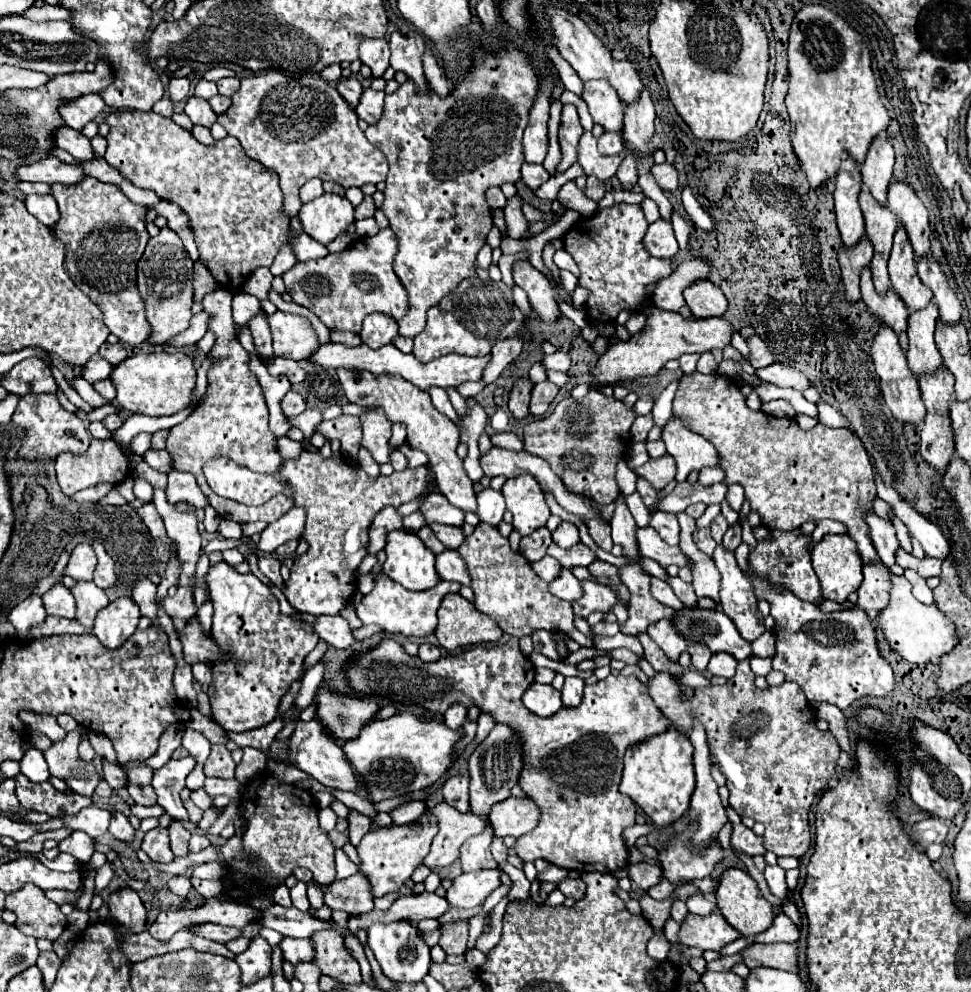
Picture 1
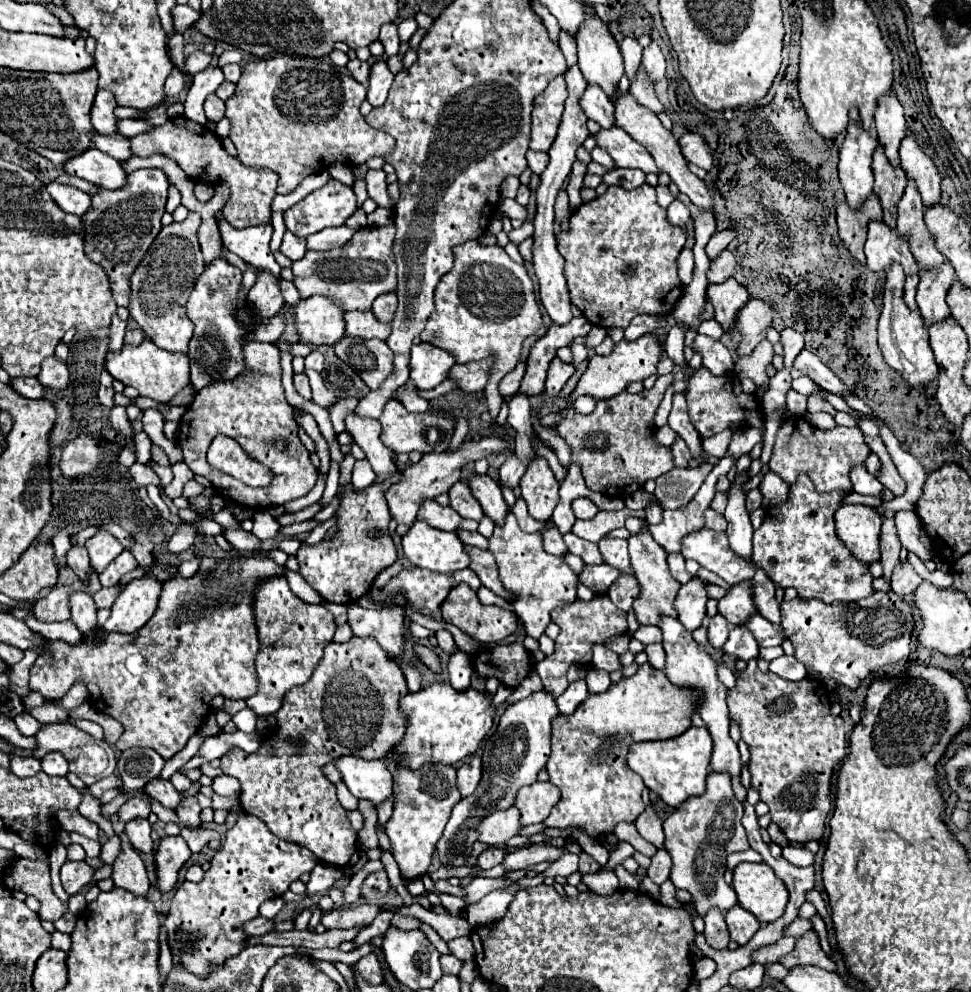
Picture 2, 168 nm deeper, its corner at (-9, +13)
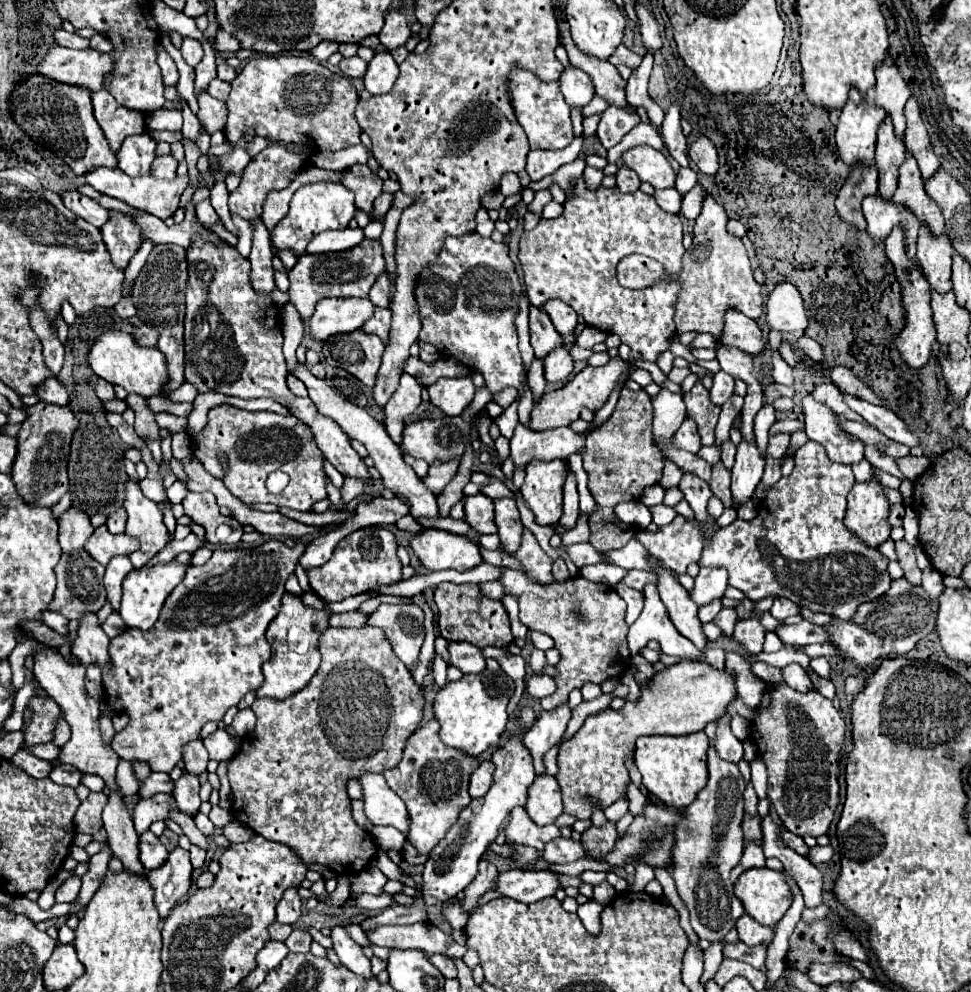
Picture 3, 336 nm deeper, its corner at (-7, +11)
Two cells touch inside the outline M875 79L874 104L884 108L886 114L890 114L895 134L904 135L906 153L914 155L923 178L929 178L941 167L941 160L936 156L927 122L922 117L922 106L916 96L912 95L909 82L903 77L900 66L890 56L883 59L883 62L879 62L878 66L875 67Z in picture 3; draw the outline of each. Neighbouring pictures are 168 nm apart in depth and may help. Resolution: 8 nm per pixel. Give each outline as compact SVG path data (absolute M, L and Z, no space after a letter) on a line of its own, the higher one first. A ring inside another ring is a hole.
M890 56L875 67L875 105L881 106L890 114L895 134L904 135L906 102L912 96L909 82L903 77L900 66Z
M915 95L910 96L906 102L904 114L906 116L904 132L906 153L914 155L923 178L929 178L941 167L941 160L936 156L927 122L922 117L922 106Z

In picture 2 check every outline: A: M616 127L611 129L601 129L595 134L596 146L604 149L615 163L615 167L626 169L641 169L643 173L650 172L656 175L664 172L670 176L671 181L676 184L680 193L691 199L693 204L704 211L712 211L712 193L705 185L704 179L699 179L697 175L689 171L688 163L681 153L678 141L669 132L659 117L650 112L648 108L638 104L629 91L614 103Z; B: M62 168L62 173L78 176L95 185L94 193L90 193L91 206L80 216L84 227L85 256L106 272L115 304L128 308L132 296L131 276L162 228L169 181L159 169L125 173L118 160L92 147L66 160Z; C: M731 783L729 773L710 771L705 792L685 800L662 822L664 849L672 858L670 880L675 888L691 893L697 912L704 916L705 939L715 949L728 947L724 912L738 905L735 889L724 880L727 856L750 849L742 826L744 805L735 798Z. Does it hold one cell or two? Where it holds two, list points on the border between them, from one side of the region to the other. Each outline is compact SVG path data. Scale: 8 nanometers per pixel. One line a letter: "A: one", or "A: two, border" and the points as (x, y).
A: two, border (616, 127), (622, 127), (647, 150), (660, 172)
B: two, border (128, 173), (126, 181), (121, 187), (111, 190), (104, 186), (95, 186)
C: two, border (723, 913), (717, 906), (712, 906), (704, 914), (704, 917)

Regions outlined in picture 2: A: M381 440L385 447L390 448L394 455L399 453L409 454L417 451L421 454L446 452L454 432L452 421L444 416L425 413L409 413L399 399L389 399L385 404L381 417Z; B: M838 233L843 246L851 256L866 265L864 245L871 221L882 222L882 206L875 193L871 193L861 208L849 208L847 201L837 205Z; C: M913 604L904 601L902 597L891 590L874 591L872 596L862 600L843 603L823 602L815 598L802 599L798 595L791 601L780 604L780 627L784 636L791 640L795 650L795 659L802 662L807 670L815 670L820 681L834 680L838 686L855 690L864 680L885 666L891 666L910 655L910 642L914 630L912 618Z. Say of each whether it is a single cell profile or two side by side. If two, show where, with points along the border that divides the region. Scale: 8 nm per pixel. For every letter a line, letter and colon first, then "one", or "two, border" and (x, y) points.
A: one
B: one
C: one

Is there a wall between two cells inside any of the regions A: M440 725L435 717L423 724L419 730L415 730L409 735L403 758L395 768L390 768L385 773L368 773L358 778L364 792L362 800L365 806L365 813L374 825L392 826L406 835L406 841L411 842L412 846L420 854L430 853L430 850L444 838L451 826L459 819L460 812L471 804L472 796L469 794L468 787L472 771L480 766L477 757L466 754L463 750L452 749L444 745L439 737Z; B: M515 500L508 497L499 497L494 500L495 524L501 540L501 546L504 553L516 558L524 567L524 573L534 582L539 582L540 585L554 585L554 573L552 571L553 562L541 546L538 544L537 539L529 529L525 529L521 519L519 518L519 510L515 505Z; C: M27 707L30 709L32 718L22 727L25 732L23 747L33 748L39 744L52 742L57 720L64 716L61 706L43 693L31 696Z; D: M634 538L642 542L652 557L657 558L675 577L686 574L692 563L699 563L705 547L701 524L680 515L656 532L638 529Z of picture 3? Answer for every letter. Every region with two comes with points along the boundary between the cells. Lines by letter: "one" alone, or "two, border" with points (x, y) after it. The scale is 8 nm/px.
A: two, border (383, 773), (382, 776), (386, 783), (406, 806), (409, 815), (409, 826), (406, 835)
B: two, border (524, 528), (518, 548), (510, 554)
C: one
D: one

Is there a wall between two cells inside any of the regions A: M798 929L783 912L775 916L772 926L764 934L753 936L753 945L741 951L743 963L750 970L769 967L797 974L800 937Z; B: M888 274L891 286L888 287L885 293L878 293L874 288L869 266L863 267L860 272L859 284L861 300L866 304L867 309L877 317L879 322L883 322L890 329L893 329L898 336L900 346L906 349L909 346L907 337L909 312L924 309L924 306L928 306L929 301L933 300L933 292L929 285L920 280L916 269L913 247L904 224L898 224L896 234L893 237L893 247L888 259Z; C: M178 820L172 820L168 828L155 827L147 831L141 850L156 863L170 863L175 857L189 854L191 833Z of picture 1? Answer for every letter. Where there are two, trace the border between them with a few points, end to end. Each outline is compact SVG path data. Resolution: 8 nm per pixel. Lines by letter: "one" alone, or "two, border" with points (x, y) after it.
A: two, border (753, 942), (775, 942), (797, 942)
B: two, border (892, 286), (901, 299), (909, 311)
C: two, border (167, 828), (168, 844), (175, 856)

